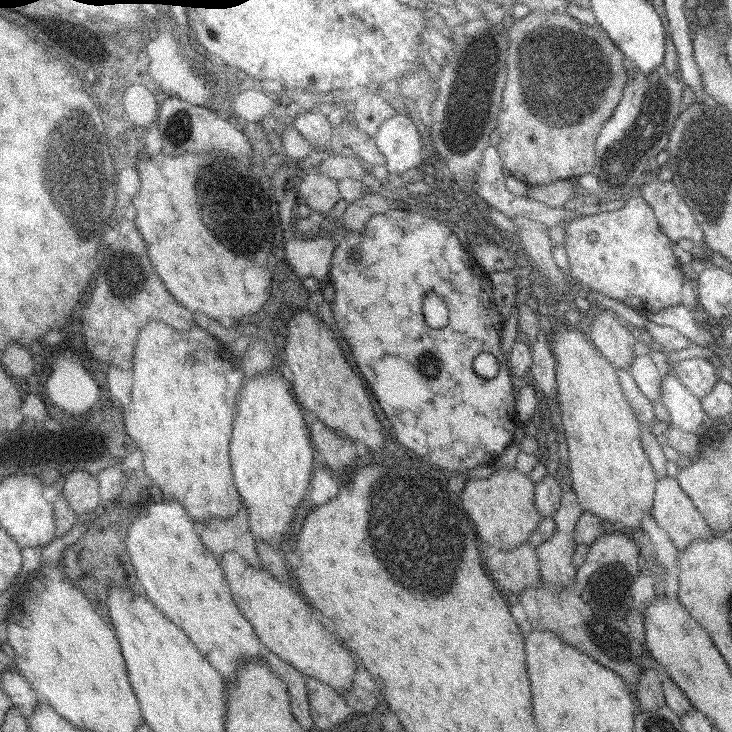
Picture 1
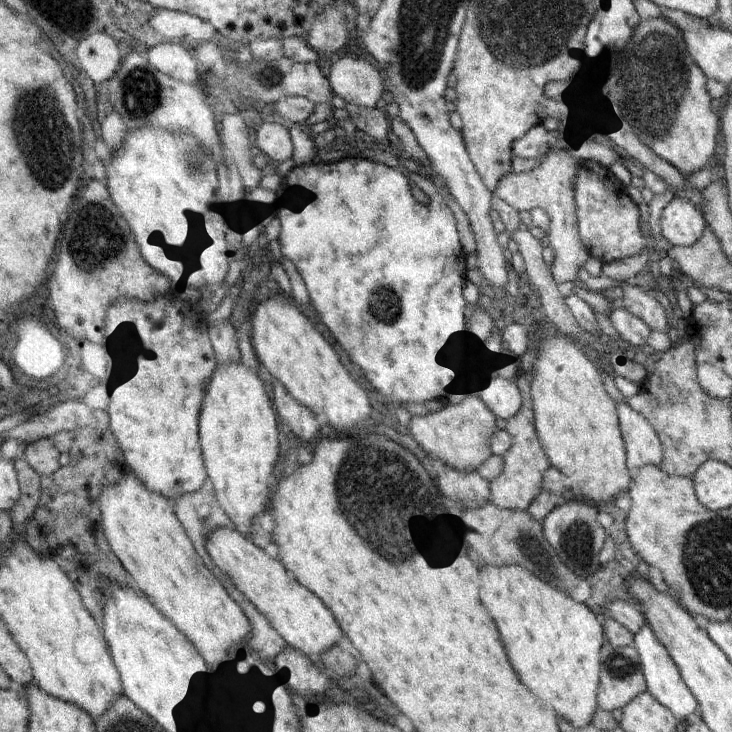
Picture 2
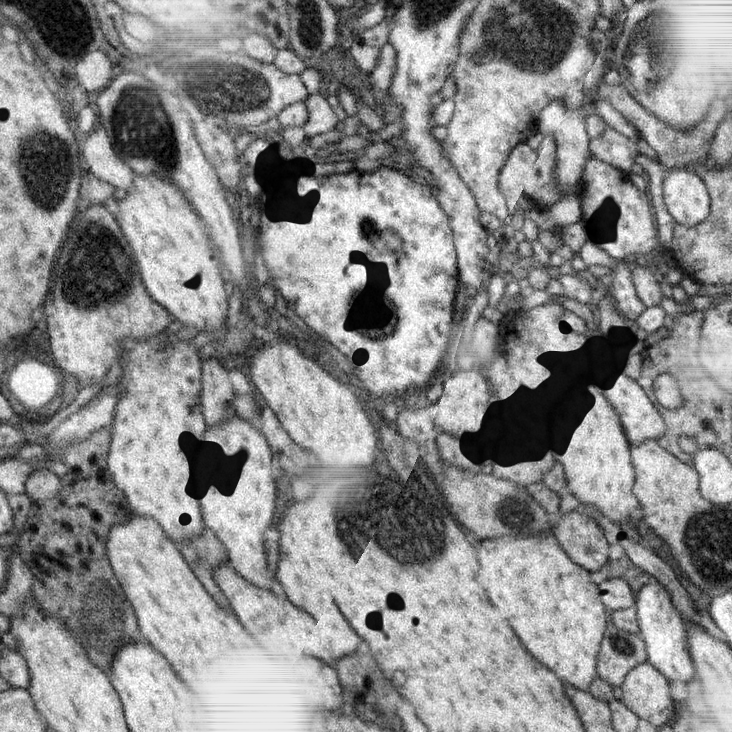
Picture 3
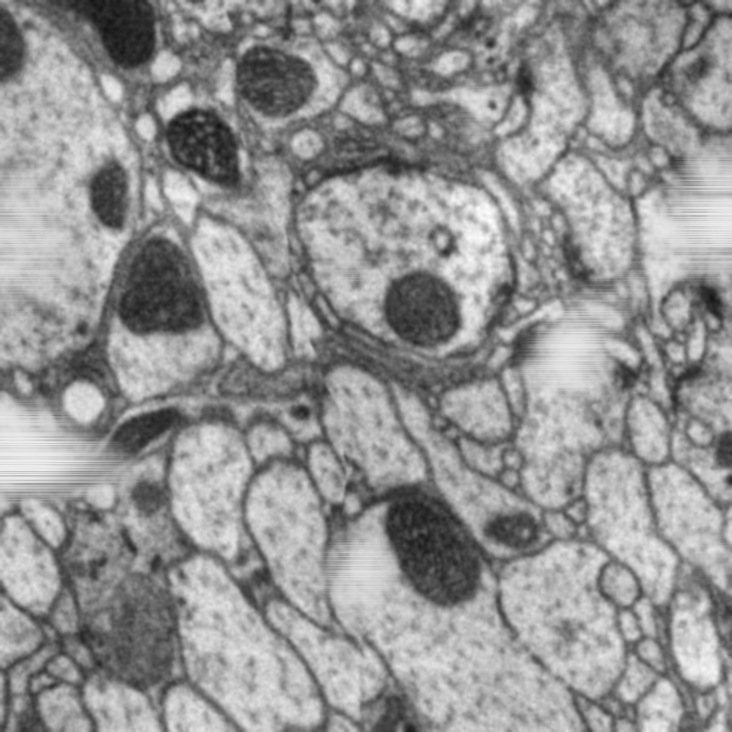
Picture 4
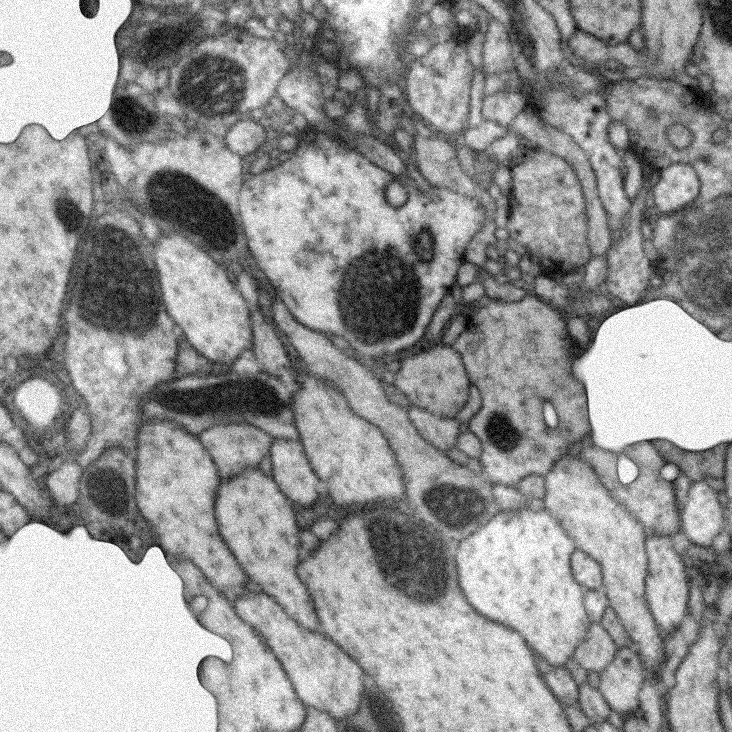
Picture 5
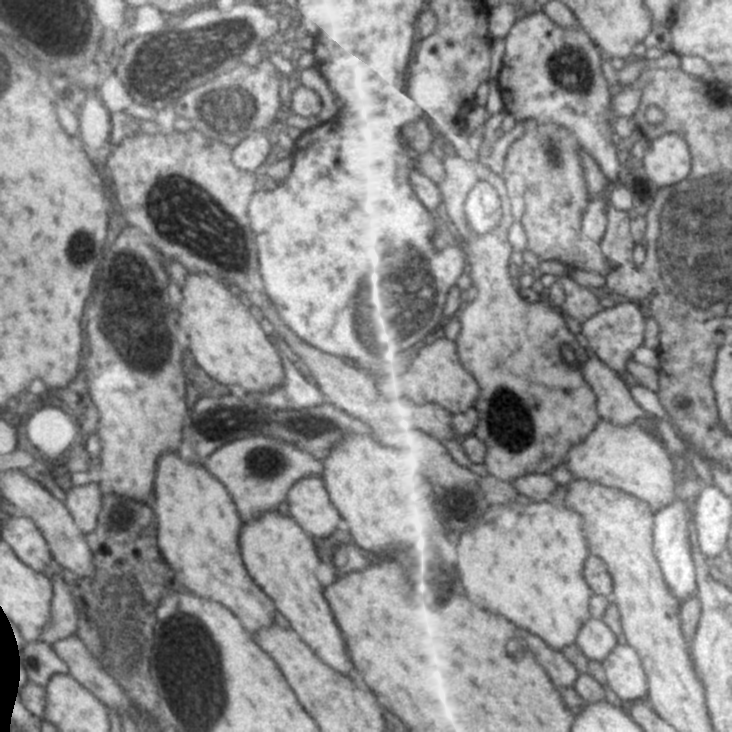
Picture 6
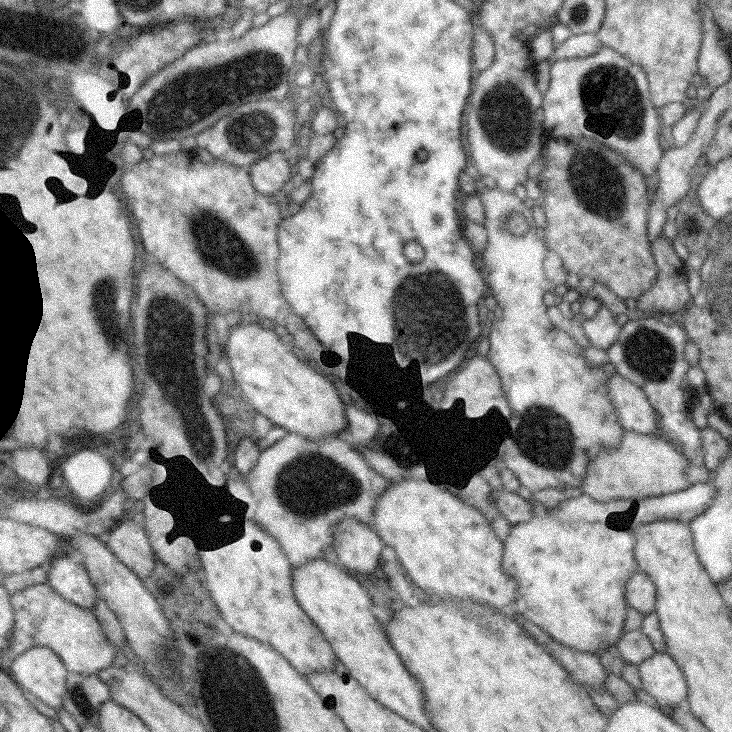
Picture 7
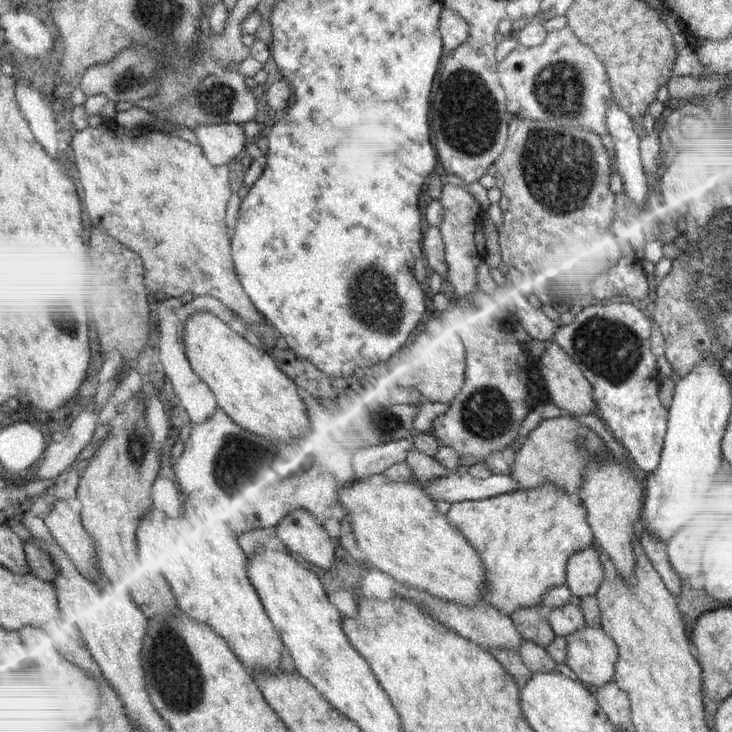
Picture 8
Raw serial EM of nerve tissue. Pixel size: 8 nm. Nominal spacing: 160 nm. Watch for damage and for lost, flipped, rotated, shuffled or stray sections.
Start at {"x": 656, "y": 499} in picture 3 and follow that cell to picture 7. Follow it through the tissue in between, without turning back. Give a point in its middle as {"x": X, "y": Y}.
{"x": 643, "y": 467}

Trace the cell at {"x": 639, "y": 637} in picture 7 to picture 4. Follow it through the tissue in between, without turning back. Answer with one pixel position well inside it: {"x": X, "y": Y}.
{"x": 639, "y": 680}

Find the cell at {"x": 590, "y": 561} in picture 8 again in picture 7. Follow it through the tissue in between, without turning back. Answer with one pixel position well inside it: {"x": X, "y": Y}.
{"x": 641, "y": 594}

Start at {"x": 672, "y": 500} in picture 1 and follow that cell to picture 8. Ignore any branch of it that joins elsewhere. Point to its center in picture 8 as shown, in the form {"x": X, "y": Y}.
{"x": 568, "y": 387}

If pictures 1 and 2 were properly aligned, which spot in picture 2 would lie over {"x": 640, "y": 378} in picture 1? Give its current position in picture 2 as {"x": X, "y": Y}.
{"x": 603, "y": 321}

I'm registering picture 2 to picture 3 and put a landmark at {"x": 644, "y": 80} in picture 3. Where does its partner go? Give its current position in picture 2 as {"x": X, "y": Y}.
{"x": 637, "y": 93}

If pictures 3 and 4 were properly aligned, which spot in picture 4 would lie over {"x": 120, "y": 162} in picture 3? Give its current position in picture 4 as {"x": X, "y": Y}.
{"x": 182, "y": 168}

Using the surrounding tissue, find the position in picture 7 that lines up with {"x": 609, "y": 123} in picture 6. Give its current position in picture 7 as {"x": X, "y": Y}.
{"x": 658, "y": 162}

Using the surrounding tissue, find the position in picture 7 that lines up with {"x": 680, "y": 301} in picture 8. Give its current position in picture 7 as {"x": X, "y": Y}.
{"x": 721, "y": 305}

